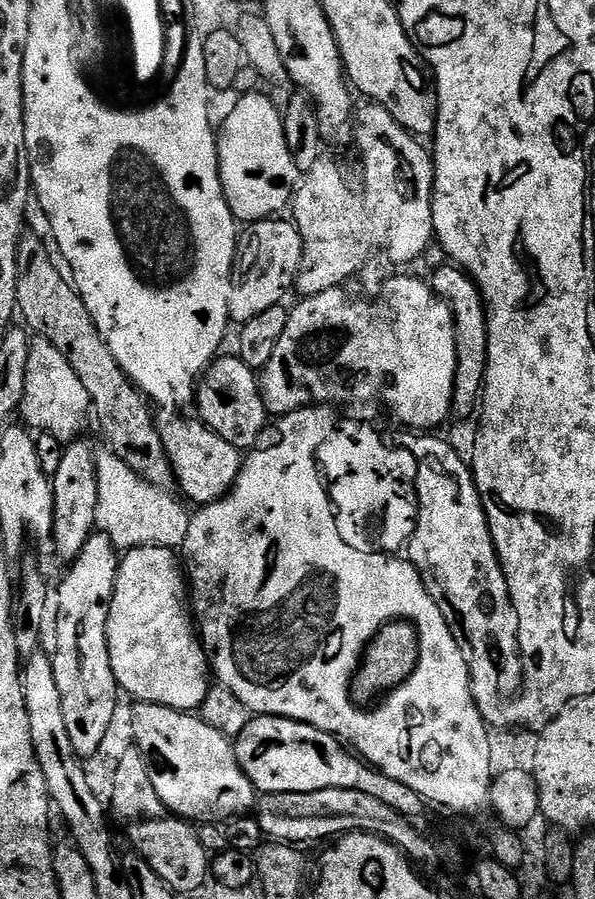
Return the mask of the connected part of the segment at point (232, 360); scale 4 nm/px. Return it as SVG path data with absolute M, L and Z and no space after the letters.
M224 354L212 361L212 365L199 381L194 408L200 411L199 419L210 431L230 442L230 446L241 450L255 449L259 445L256 443L259 442L264 427L270 421L268 407L264 405L260 393L257 373L250 366L246 366L246 362L242 362L236 354Z

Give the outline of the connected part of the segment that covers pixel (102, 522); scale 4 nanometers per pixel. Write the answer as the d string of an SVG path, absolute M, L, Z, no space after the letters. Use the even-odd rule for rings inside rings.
M108 454L106 458L97 459L96 473L98 474L98 510L96 511L96 528L103 535L110 538L110 542L118 550L127 550L130 548L145 548L153 544L159 548L179 549L186 538L186 530L190 519L189 509L184 509L185 505L172 497L171 491L154 486L146 482L122 458Z

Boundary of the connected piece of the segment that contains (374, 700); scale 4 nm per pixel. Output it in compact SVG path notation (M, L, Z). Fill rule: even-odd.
M408 613L402 616L388 617L384 627L381 628L375 639L360 646L360 657L358 658L358 666L356 667L356 675L349 684L345 684L345 695L347 696L348 704L352 705L352 711L360 713L361 716L375 716L375 711L384 707L384 704L391 700L396 692L400 692L404 676L414 672L418 668L418 660L422 658L422 639L420 633L420 624L416 618ZM380 668L384 671L384 676L389 680L389 685L383 688L380 685Z

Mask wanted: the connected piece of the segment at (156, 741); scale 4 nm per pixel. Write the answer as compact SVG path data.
M138 702L131 707L129 713L132 726L131 737L148 761L148 773L155 793L168 807L169 812L198 824L218 824L243 817L255 809L258 791L242 770L234 752L233 741L229 737L215 730L199 715L183 713L170 707Z

